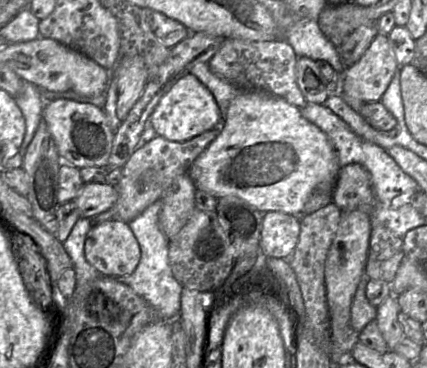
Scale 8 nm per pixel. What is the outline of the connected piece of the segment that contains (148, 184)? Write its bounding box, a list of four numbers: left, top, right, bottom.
[92,128,220,225]

